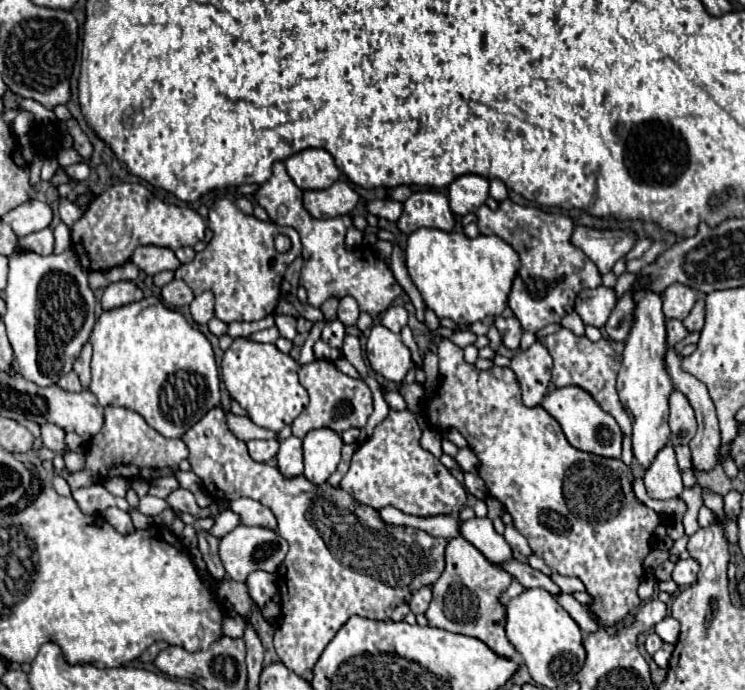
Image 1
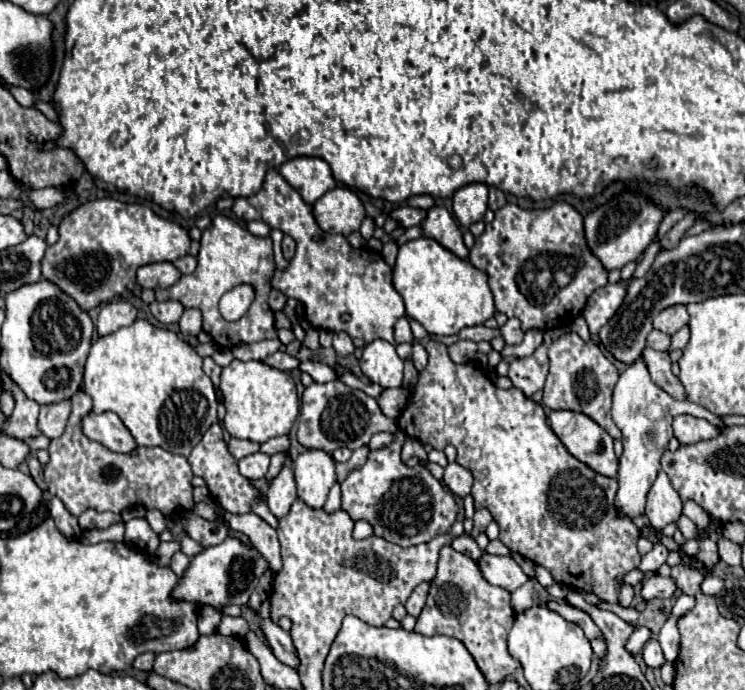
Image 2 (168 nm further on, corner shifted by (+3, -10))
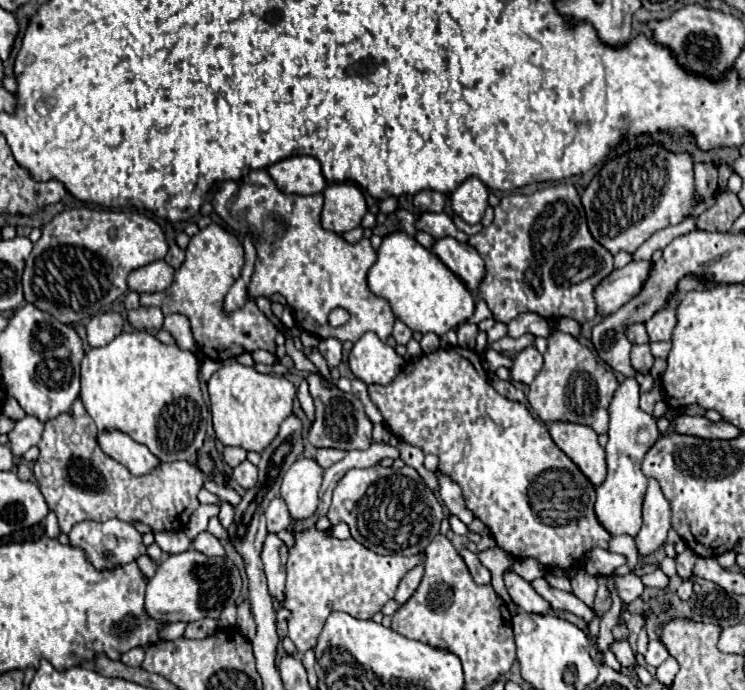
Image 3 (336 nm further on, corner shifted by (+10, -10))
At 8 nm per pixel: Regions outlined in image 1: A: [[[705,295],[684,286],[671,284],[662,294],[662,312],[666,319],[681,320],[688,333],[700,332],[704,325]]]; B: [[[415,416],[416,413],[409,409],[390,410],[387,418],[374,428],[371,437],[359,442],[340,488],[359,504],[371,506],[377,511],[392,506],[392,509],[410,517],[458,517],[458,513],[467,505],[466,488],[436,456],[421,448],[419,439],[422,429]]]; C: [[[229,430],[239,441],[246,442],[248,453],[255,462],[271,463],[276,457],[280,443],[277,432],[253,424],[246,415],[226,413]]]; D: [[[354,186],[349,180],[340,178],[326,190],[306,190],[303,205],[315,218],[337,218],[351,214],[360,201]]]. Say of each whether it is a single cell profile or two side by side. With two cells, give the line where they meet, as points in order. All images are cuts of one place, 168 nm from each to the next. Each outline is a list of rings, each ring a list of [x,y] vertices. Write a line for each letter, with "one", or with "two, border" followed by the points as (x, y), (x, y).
A: two, border (698, 293), (690, 312), (682, 321)
B: one
C: two, border (275, 440), (271, 438), (255, 438), (246, 442)
D: one

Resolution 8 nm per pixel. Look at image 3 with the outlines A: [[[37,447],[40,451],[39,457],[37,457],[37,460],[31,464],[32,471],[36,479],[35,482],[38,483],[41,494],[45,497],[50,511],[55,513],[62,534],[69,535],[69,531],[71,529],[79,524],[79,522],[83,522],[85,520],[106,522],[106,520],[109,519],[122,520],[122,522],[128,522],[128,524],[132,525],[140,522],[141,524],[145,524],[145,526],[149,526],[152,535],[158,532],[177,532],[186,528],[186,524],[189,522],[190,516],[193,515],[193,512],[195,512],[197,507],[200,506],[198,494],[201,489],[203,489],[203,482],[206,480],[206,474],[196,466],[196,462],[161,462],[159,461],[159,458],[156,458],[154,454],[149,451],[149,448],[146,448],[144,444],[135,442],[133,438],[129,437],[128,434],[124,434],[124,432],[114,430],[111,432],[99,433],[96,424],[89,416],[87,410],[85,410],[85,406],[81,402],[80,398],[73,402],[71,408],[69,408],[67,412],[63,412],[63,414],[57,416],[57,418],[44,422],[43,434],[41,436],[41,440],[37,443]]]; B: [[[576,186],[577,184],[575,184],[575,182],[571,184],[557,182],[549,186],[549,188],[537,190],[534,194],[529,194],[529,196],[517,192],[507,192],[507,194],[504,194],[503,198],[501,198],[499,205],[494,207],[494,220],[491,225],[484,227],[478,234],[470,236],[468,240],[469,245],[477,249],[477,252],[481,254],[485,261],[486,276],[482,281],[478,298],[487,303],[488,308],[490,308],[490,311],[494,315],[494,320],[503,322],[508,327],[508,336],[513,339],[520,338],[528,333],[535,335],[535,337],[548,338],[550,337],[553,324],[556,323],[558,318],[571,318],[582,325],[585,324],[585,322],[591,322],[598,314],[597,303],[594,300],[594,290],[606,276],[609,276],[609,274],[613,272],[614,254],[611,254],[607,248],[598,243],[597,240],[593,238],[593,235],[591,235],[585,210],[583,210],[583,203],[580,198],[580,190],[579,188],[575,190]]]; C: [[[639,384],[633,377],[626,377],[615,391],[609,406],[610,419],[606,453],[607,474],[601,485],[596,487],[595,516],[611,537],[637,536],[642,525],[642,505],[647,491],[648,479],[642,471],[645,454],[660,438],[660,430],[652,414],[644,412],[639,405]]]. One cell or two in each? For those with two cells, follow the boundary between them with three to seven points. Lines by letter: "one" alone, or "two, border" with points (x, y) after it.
A: two, border (99, 433), (97, 436), (98, 445), (134, 475), (142, 475), (149, 472), (161, 463)
B: two, border (505, 324), (522, 311), (534, 311), (552, 324)
C: one

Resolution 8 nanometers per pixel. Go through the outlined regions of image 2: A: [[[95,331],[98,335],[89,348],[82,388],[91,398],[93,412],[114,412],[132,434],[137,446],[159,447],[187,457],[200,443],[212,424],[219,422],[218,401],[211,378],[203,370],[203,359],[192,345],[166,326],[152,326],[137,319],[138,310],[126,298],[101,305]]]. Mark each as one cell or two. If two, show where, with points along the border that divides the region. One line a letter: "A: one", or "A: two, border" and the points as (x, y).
A: two, border (136, 320), (110, 333), (98, 336)

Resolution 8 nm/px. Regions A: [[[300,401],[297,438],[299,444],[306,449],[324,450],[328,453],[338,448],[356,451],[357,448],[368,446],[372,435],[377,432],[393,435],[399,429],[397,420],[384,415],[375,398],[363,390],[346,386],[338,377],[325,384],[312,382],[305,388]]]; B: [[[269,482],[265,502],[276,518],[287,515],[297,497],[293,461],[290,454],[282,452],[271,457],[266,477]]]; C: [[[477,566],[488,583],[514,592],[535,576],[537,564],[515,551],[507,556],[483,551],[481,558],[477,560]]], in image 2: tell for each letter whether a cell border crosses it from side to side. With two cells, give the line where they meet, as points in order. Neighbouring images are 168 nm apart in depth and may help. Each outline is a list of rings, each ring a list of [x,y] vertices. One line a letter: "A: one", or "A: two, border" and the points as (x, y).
A: one
B: two, border (287, 453), (280, 469), (268, 481)
C: two, border (508, 555), (518, 566), (529, 578)

